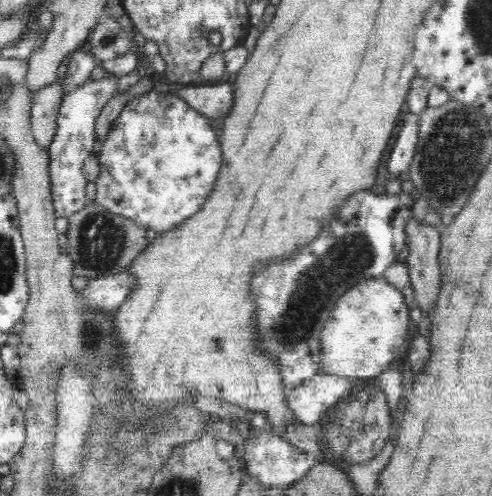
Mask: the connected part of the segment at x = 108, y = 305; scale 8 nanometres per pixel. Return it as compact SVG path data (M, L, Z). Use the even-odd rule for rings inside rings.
M122 270L120 274L108 274L108 276L100 276L98 280L90 280L88 286L79 293L88 308L112 312L132 292L132 286L135 286L134 280L129 270Z

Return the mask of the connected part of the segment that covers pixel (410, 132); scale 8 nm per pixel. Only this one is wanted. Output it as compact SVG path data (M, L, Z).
M410 113L404 122L402 134L400 134L400 138L398 138L398 142L390 154L390 160L388 160L388 170L392 176L398 176L409 170L408 166L413 160L418 140L418 120L419 116Z

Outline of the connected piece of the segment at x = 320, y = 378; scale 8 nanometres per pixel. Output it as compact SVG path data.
M320 372L287 389L286 401L298 422L319 426L352 390L346 377Z

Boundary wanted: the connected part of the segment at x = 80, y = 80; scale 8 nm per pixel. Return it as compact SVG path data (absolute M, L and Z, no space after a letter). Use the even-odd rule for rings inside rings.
M85 45L71 53L66 76L58 78L63 90L66 90L66 94L68 91L76 90L76 88L90 81L90 74L97 64L98 62L93 54L86 51Z

